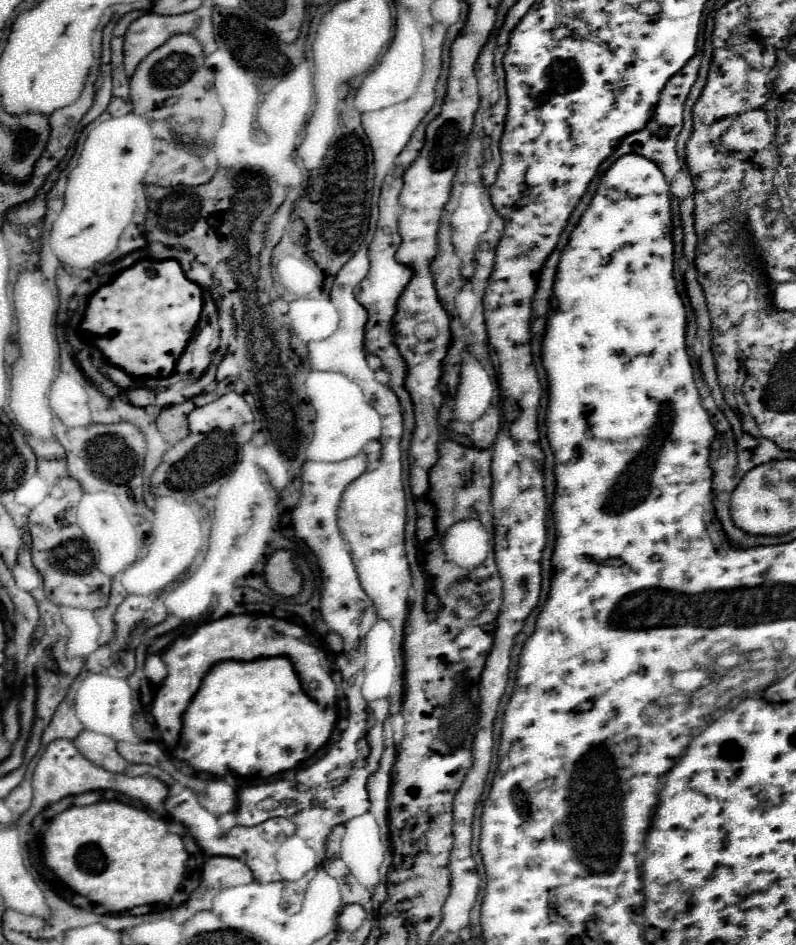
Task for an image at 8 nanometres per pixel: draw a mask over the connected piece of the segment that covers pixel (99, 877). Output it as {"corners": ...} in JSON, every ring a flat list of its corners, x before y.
{"corners":[[96,802,90,806,72,806,56,814,42,834,42,856,46,866,74,892,86,896,94,904,102,904,106,912,122,912,134,906,168,904,178,888,182,888,188,852,178,834,168,832,166,822,148,816,148,812,122,802]]}

